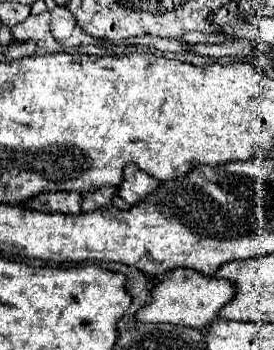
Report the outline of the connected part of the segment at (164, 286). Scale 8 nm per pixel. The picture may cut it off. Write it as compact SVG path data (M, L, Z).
M173 269L161 277L161 281L151 289L151 301L135 313L139 323L171 323L203 331L219 313L219 309L231 301L235 289L225 279L205 277L193 269Z

